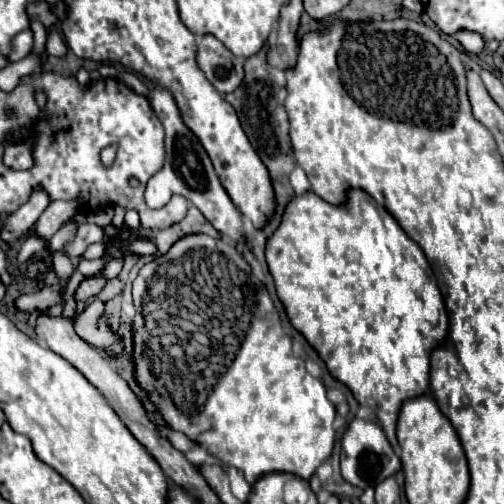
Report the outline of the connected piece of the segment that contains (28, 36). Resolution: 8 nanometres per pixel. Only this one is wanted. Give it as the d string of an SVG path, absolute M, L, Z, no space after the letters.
M28 28L26 32L20 32L20 34L12 40L12 52L10 52L8 60L10 60L10 62L16 62L16 60L26 58L26 56L30 54L30 50L32 50L32 44L34 44L34 34L32 34L32 30Z

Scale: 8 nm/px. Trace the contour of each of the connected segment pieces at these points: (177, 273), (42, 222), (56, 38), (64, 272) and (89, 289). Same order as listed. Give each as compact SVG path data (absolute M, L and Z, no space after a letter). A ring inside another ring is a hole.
M200 232L198 234L184 234L182 238L178 238L170 246L170 250L166 254L156 256L152 262L148 262L140 268L138 276L132 282L132 290L144 290L144 294L146 294L144 298L136 298L136 306L140 306L142 312L132 322L134 378L142 386L142 390L146 392L148 400L156 406L156 412L162 416L164 424L170 426L172 430L186 434L192 442L196 442L202 450L206 450L222 466L242 470L248 484L254 484L256 480L260 480L262 476L272 474L272 472L288 472L288 474L294 474L302 480L310 480L314 470L322 462L326 462L330 452L332 452L332 446L334 446L332 422L334 422L336 410L334 410L334 404L326 398L324 384L318 378L314 378L312 374L306 372L302 358L292 356L292 342L280 326L278 312L276 312L276 308L274 308L274 304L268 296L268 290L258 282L256 276L252 276L252 268L242 258L242 254L222 238L212 238L212 236L200 234ZM144 320L156 320L156 330L150 330L150 328L142 330L140 324L144 324Z
M70 198L70 200L54 200L38 218L38 228L36 234L46 238L46 242L50 240L50 236L62 226L64 220L72 218L78 212L78 198Z
M54 28L48 32L46 52L48 52L50 56L56 56L56 58L62 58L62 56L68 52L68 48L66 48L66 44L64 44L64 40L62 40L60 32L56 32Z
M56 252L56 258L54 258L54 270L60 278L68 278L72 274L72 268L70 268L70 258L64 254L64 252Z
M102 268L96 274L92 274L92 276L88 276L88 278L84 278L80 282L80 286L74 292L74 300L76 302L88 302L90 298L94 298L94 296L98 296L102 292L102 288L106 286L106 282L108 280L104 278L104 268Z

